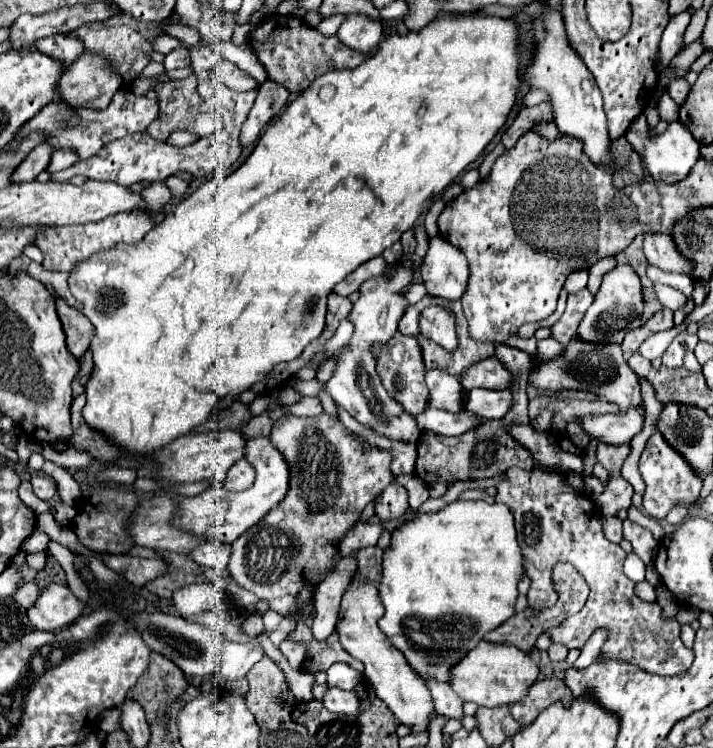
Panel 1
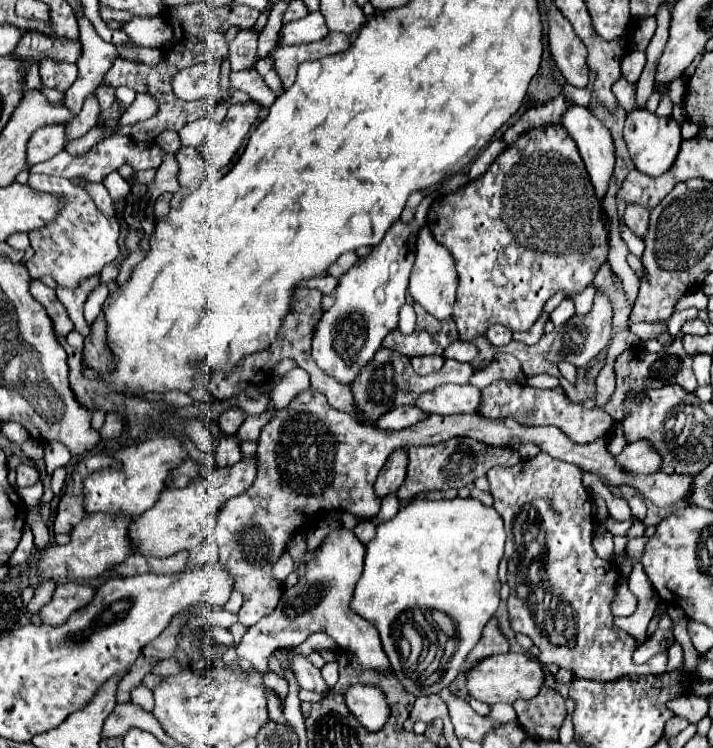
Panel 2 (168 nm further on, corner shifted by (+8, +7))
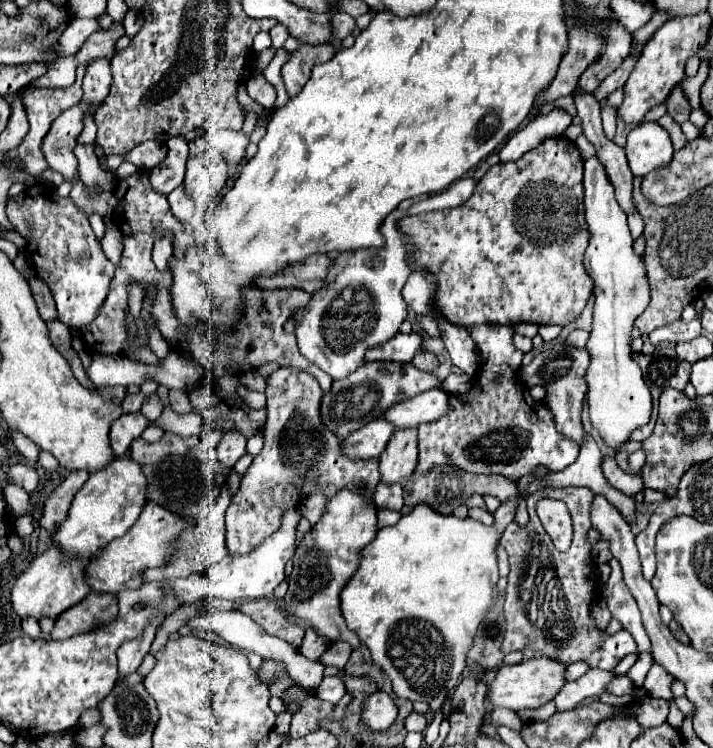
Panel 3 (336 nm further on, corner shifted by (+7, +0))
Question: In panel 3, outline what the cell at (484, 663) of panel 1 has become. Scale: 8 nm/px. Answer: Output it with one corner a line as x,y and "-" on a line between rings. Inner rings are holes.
523,660
513,666
503,666
495,680
489,686
487,700
493,708
509,708
513,712
525,710
525,708
539,708
545,702
553,700
555,694
563,688
563,664
555,664
555,660

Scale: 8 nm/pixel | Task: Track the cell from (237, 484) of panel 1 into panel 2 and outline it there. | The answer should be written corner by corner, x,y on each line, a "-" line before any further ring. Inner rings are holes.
222,437
216,445
214,459
218,467
230,467
240,461
240,443
234,437

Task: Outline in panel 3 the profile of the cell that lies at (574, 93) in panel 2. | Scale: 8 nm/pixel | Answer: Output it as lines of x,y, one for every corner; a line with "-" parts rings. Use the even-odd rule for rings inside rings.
629,54
627,58
625,58
625,62
611,74
611,76
607,76
603,82
601,82
601,86
593,92
593,96
597,98
597,101
601,101
601,98
605,98
605,96
609,96
615,88
619,88
619,86
623,86
625,82
627,82
627,78
629,78
629,74
633,72
633,66
635,66
635,62
637,62
637,58
639,58
639,54

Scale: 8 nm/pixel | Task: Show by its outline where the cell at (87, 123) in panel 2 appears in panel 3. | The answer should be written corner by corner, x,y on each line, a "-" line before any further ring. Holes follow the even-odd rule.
97,58
87,66
87,74
83,80
83,102
87,102
93,110
105,100
111,86
111,70
107,58

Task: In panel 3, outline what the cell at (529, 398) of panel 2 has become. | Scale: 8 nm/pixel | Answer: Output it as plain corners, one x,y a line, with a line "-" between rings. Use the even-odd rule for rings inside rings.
483,324
483,328
467,328
471,338
477,344
479,350
479,372
473,380
473,386
467,394
457,396
457,406
453,412
443,416
443,420
437,420
435,424
423,424
417,428
419,432
419,466
413,474
419,476
419,472
427,472
427,468
439,466
439,464
455,464
467,472
499,472
505,476
511,476
517,480
519,476
531,472
537,464
543,464
551,470
563,470
569,464
573,464
579,456
579,444
575,440
565,438
557,428
551,414
551,408
545,402
533,402
529,388
519,380
517,372
511,372
511,368
521,366
523,352
513,346
513,334
515,330
511,326
493,326

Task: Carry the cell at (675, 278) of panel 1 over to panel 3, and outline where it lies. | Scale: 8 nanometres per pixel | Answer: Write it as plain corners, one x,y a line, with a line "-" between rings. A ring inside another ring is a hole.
629,212
627,216
629,216
629,230
631,230
631,236
633,236
633,240
637,240
637,238
641,236
641,232
643,232
643,220
641,220
641,216
639,216
637,212

